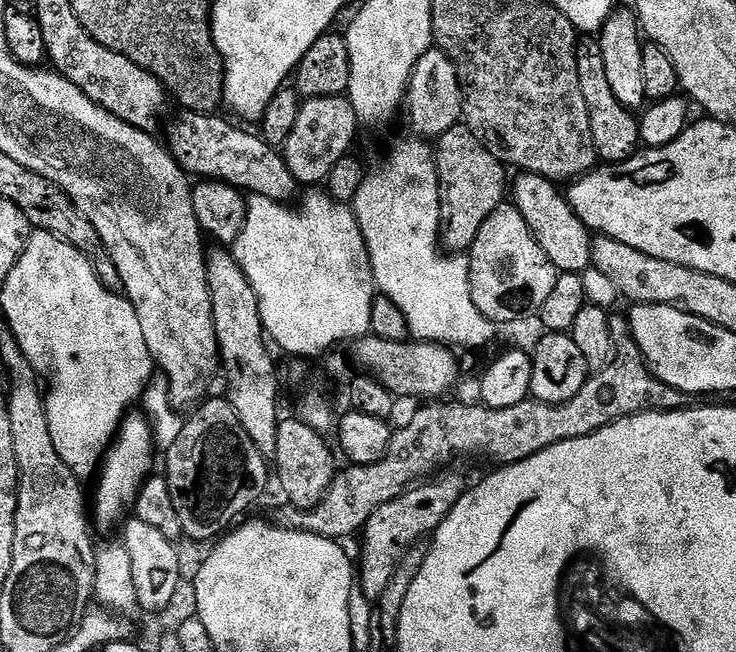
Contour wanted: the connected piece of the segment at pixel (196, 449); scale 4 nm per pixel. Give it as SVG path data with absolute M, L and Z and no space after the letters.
M224 398L212 399L205 399L191 413L193 416L185 419L182 434L166 450L168 457L162 468L168 478L170 498L174 498L174 510L178 510L178 522L182 522L184 536L192 540L215 541L223 537L243 512L263 498L268 476L270 480L269 461L250 442L250 434L242 430L231 404Z

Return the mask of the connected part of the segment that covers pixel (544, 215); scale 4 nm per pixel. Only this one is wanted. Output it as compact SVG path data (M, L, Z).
M520 172L517 177L510 184L510 203L518 210L518 214L522 214L522 218L526 218L526 226L530 226L538 246L542 246L546 258L550 258L557 273L582 274L591 268L594 236L584 225L582 218L578 218L567 195L563 191L559 192L556 189L559 187L545 176Z

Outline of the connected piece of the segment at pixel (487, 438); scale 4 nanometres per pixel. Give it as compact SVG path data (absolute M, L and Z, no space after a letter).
M616 314L609 315L608 321L610 322L610 330L612 331L612 343L618 346L615 349L614 355L603 368L593 371L589 375L588 380L582 386L582 390L578 390L578 394L574 394L574 398L570 398L568 402L562 402L561 404L547 404L541 400L533 400L531 398L518 402L518 406L506 406L506 410L498 410L497 408L486 408L483 403L475 402L476 404L440 404L444 402L432 402L429 408L420 408L412 417L409 418L408 424L404 424L399 429L398 427L392 433L392 441L390 446L386 450L386 454L378 462L373 464L352 464L347 466L348 468L341 467L335 478L332 479L332 489L324 495L324 498L320 504L315 504L312 508L293 508L291 506L284 506L284 509L280 512L278 517L278 523L282 528L293 528L299 532L309 532L310 534L318 534L322 538L327 540L334 540L337 542L343 541L345 536L355 536L365 526L366 522L370 518L370 514L374 514L374 510L378 510L378 506L386 506L386 502L394 502L394 498L398 498L407 492L409 488L427 481L429 478L435 477L441 470L447 469L455 462L459 456L481 456L484 460L493 460L493 465L503 466L506 464L517 464L522 462L526 458L534 458L534 454L538 454L542 450L546 450L550 446L558 446L558 442L570 442L574 438L586 438L586 434L594 434L598 430L602 430L606 426L610 426L614 422L618 422L623 416L637 416L643 412L677 412L678 409L685 407L686 396L685 393L674 390L670 386L666 386L666 382L662 382L657 376L653 374L648 368L648 363L645 362L644 356L638 350L638 346L634 342L632 337L632 327L628 324L627 315Z

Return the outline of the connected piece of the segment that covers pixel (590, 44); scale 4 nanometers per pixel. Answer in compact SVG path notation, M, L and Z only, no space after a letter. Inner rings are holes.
M584 38L577 43L576 69L582 86L582 98L586 98L586 106L590 109L590 130L597 157L605 165L620 164L623 160L628 160L642 144L640 121L634 115L633 109L622 106L618 98L614 98L614 90L610 90L610 81L606 79L606 66L602 62L599 39Z

